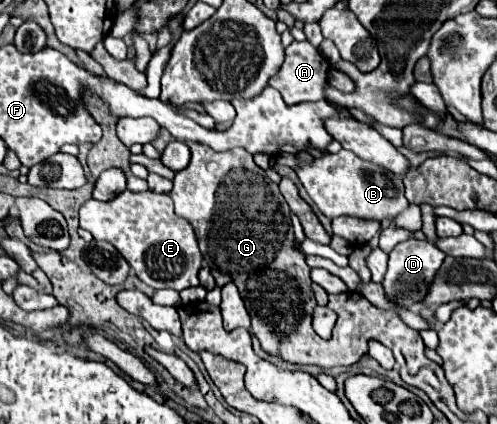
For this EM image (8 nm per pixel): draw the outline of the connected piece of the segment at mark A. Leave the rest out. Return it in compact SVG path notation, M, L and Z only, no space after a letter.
M292 41L286 47L284 65L280 67L278 75L270 79L270 85L280 91L282 99L288 105L296 105L296 103L304 103L304 101L322 101L322 99L326 99L324 87L328 83L328 71L330 71L330 63L320 55L320 51L312 43Z

